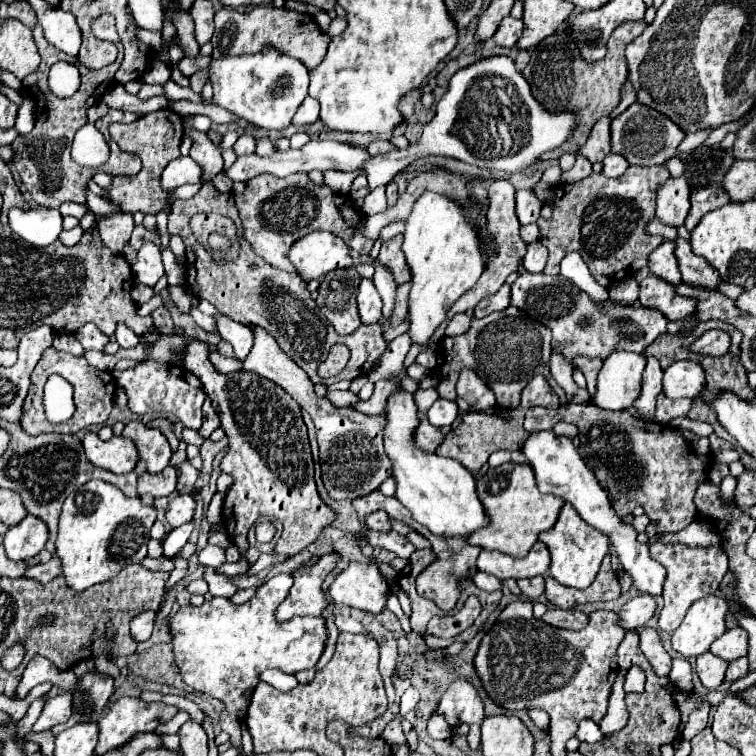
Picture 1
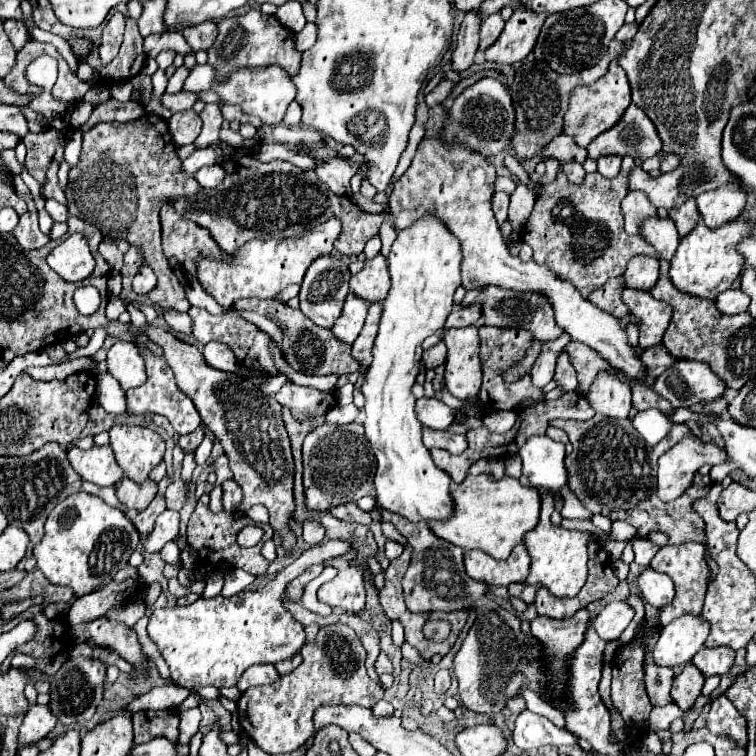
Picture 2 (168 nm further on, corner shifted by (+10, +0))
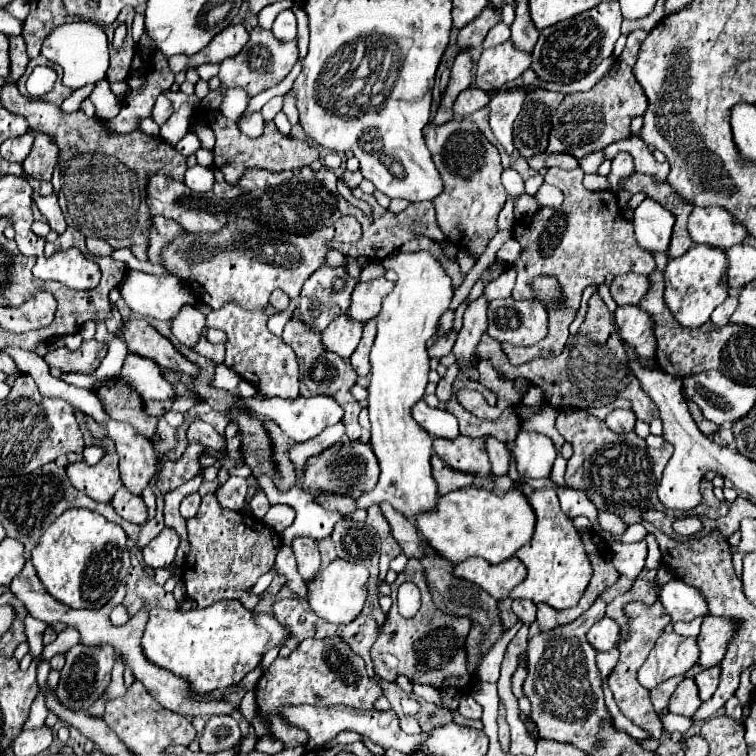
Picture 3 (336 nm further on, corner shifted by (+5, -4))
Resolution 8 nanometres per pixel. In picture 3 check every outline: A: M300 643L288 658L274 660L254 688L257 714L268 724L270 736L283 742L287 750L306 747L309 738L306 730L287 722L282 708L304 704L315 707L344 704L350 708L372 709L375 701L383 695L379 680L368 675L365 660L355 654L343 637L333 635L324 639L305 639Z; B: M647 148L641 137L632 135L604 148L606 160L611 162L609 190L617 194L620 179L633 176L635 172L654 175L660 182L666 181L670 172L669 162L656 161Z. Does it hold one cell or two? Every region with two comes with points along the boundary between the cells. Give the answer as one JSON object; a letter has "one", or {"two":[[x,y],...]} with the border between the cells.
{"A":"one","B":{"two":[[609,160],[619,151],[627,151],[631,155],[633,167],[636,171]]}}

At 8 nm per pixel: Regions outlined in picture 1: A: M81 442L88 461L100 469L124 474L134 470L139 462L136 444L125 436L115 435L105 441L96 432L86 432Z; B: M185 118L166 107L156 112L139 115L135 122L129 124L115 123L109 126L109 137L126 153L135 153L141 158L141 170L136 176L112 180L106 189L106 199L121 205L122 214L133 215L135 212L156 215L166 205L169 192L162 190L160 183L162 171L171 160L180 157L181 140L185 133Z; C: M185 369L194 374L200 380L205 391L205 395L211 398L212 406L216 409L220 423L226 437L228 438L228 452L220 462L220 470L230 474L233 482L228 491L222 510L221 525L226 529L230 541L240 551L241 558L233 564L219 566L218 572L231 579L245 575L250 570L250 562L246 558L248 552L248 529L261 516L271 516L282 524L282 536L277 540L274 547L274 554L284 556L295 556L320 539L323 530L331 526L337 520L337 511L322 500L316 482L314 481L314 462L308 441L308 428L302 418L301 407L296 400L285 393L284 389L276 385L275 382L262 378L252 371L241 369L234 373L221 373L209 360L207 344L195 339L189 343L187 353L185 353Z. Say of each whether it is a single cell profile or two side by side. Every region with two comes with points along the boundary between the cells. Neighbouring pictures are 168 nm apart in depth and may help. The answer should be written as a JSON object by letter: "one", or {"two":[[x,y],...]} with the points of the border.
{"A":"one","B":"one","C":"one"}

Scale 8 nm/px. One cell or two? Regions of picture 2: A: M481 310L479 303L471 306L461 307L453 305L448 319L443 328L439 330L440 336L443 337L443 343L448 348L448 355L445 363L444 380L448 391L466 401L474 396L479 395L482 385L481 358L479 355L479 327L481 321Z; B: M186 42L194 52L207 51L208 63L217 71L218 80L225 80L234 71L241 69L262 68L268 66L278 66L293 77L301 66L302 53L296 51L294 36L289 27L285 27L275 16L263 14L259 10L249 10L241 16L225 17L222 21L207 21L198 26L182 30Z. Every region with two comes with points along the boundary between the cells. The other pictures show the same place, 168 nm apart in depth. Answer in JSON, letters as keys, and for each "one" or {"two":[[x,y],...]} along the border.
{"A":{"two":[[479,323],[470,322],[462,327],[450,328],[442,336]]},"B":{"two":[[218,22],[216,24],[217,35],[211,46],[206,50]]}}

